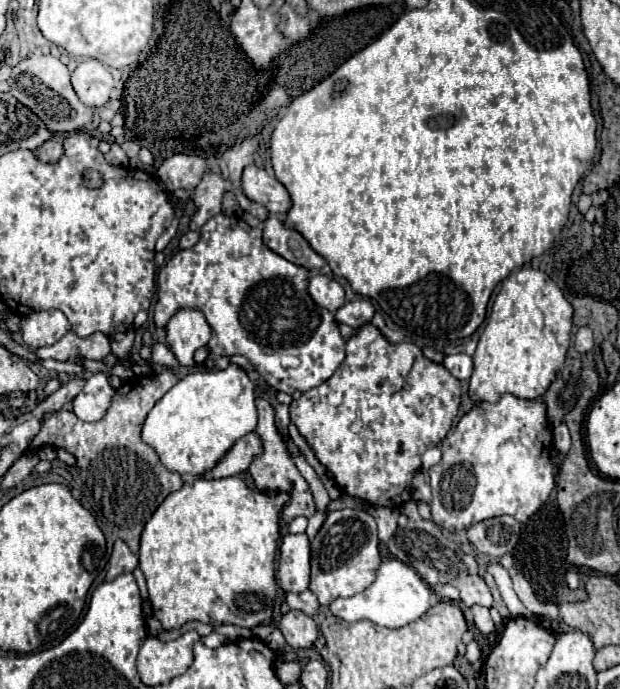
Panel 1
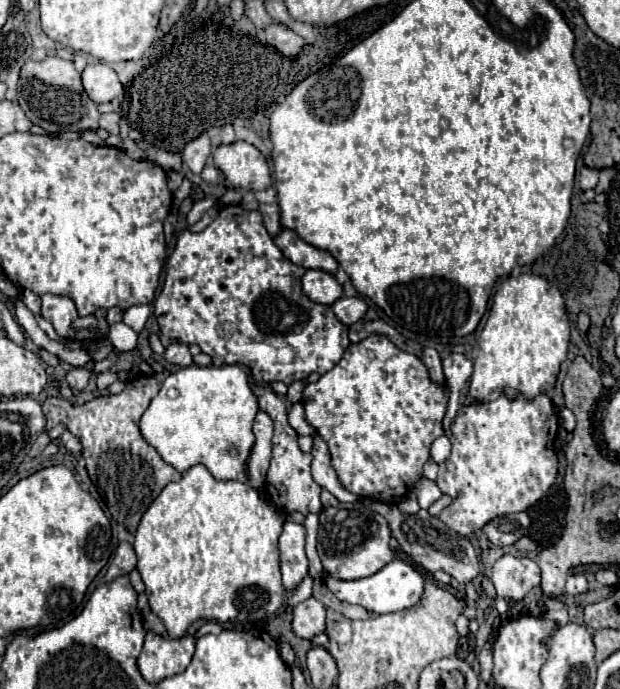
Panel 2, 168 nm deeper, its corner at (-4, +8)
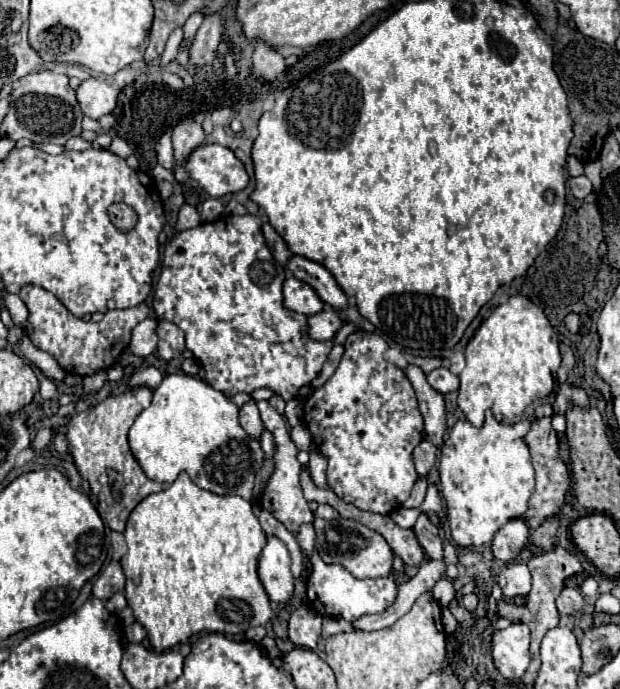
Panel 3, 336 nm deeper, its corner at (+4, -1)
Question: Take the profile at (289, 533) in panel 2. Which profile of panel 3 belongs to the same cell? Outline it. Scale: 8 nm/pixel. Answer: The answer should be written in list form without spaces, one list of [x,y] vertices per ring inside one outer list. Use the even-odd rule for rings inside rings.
[[[269,536],[259,556],[259,578],[271,598],[271,602],[287,602],[293,594],[291,554],[285,542],[277,536]]]

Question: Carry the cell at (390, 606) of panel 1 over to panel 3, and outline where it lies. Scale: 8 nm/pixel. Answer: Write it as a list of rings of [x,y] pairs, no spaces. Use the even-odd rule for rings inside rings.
[[[317,552],[311,556],[311,564],[313,564],[313,572],[311,572],[309,582],[307,582],[307,604],[315,612],[319,612],[321,616],[355,620],[355,618],[365,616],[365,614],[385,612],[397,598],[397,584],[391,576],[357,580],[343,566],[325,564]]]

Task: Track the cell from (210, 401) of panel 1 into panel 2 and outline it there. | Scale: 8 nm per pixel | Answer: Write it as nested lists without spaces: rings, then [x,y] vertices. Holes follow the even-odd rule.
[[[189,365],[165,377],[139,427],[143,439],[179,473],[201,463],[215,479],[247,483],[247,461],[255,445],[251,427],[257,411],[259,405],[249,385],[249,375],[239,365]]]

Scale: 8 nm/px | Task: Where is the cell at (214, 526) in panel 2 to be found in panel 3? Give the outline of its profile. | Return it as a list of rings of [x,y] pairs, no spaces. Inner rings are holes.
[[[183,472],[165,490],[151,494],[137,504],[127,520],[125,540],[127,552],[121,558],[121,566],[127,576],[125,596],[137,622],[147,630],[155,652],[183,644],[199,632],[241,634],[271,620],[271,600],[257,574],[259,552],[265,546],[265,532],[255,518],[251,504],[241,496],[219,496],[207,492],[195,486]]]

